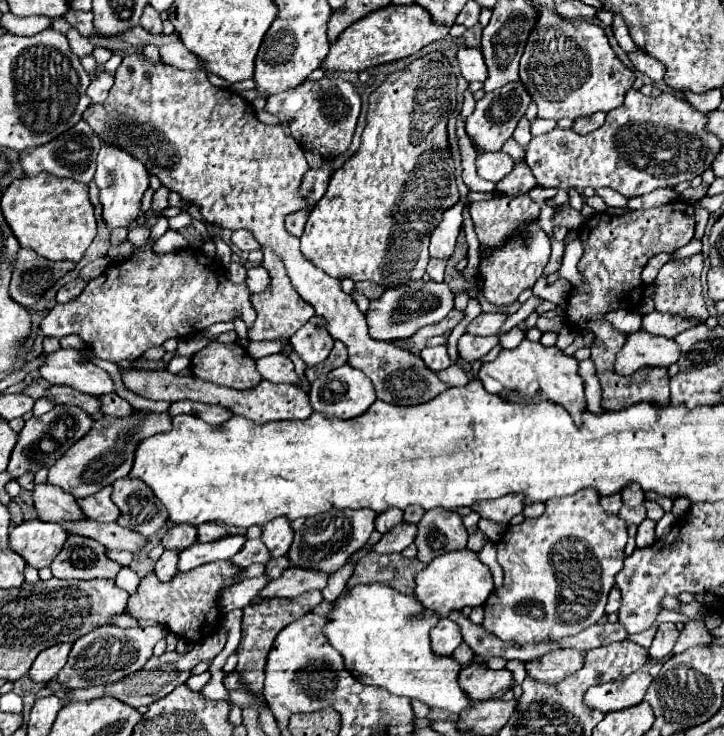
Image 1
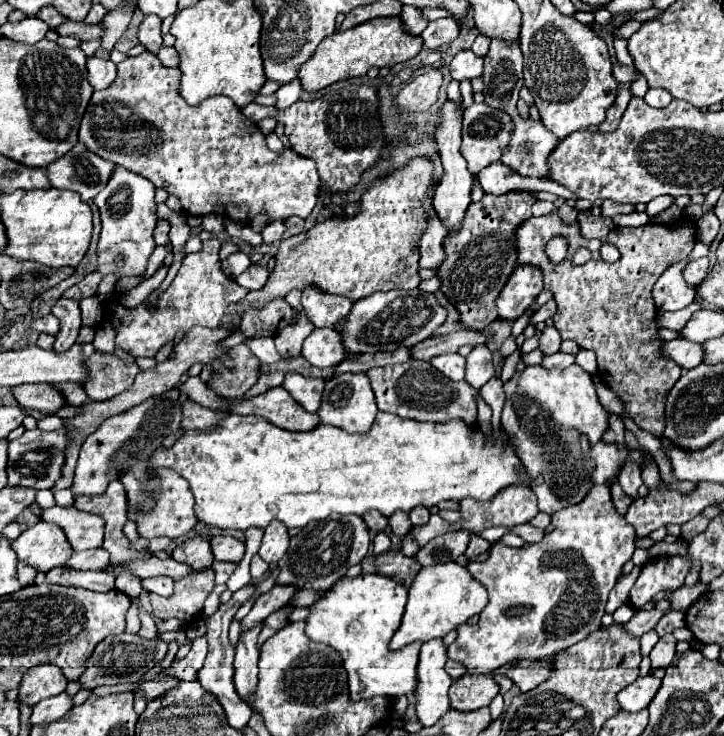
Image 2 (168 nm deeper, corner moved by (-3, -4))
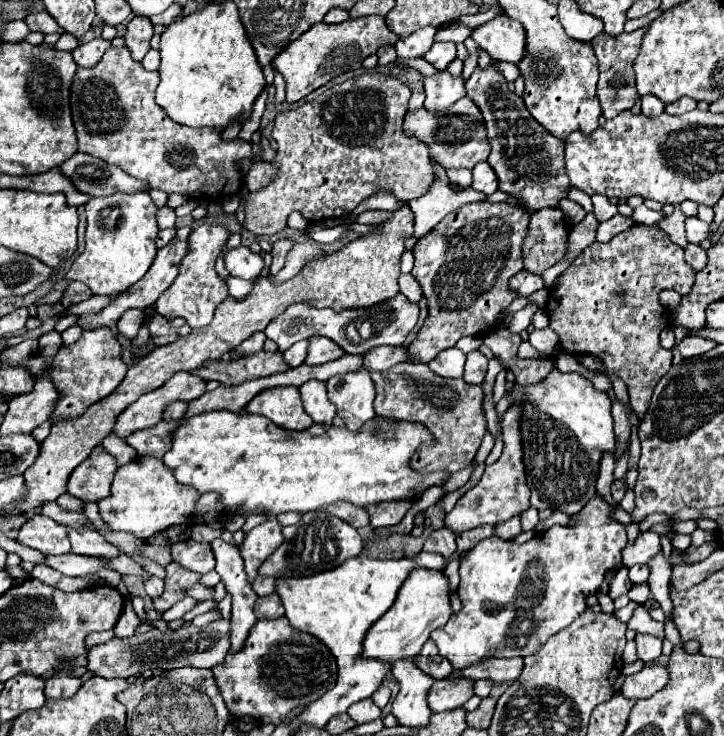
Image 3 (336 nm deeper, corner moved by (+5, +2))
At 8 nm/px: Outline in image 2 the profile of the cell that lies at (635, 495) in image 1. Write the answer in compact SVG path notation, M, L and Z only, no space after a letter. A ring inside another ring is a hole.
M626 461L626 465L622 467L620 475L618 475L618 483L624 489L624 493L628 497L638 497L638 487L642 485L642 477L640 477L640 467L632 461Z

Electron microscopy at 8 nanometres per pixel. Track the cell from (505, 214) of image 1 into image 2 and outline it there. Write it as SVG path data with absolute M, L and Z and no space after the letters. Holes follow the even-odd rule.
M556 209L542 217L530 217L516 229L516 255L518 263L538 265L544 273L544 289L554 293L554 301L558 303L558 311L554 315L554 327L560 331L562 339L574 339L582 349L592 349L598 357L598 373L608 383L610 389L618 395L618 399L624 405L624 413L644 431L650 431L656 437L662 437L666 417L666 397L672 389L672 385L680 377L680 367L660 355L660 339L658 339L658 325L656 325L656 305L652 301L652 285L656 279L664 273L666 267L682 261L688 257L696 243L696 227L690 219L680 219L676 225L664 225L664 223L648 223L642 227L618 227L612 229L606 237L610 243L614 243L620 251L620 259L616 263L602 261L598 249L602 245L600 239L586 239L580 233L577 221L572 225L562 222ZM562 236L568 241L568 255L558 264L553 264L546 255L546 243L553 237ZM588 247L592 251L592 259L584 265L574 265L573 256L576 249Z

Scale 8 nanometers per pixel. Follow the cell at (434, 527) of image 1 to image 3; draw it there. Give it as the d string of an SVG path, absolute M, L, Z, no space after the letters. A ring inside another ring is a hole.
M446 527L432 531L432 535L426 539L424 543L424 551L432 551L438 553L442 557L452 557L456 553L456 541L454 541L454 533Z

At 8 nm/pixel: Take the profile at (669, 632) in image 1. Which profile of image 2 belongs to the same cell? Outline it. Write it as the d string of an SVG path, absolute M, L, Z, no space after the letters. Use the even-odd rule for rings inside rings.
M672 633L660 637L660 641L656 643L656 647L650 651L650 661L652 661L652 667L658 669L658 667L670 667L672 661L674 661L674 655L676 655L676 639Z

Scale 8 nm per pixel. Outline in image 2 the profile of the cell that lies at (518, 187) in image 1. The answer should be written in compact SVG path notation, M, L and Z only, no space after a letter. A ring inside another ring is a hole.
M510 191L506 195L486 193L478 203L470 203L462 229L444 239L446 261L438 269L438 277L442 277L442 291L458 307L460 321L468 329L480 331L498 319L494 301L516 267L514 229L532 215L534 195L534 191Z

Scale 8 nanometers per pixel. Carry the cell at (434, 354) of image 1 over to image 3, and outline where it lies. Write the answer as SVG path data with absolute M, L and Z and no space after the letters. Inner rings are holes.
M452 347L452 349L444 349L440 351L430 363L428 367L440 375L440 377L462 377L464 373L464 361L466 361L466 355Z

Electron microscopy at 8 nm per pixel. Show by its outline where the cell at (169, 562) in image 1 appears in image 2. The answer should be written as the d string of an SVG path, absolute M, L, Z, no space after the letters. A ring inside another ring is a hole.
M150 577L150 579L144 579L142 583L148 591L158 595L172 595L172 589L174 589L174 579L170 577Z

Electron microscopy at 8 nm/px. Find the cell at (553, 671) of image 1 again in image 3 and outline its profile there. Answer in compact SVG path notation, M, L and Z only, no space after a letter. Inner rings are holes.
M520 657L512 659L484 659L472 667L466 667L460 671L462 677L468 677L472 681L478 679L490 679L490 681L516 681L520 671L524 667L524 661Z

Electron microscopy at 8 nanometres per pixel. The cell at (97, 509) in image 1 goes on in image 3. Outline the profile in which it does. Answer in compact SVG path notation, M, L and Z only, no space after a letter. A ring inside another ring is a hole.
M96 445L88 459L72 471L68 479L68 493L82 501L100 501L110 495L110 483L116 469L116 459L112 459L102 445Z

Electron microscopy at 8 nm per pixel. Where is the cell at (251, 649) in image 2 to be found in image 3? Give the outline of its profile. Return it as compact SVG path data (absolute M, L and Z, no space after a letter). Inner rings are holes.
M214 539L212 551L216 555L216 573L220 575L222 583L226 585L226 591L232 595L232 649L230 653L236 653L244 647L244 641L256 623L254 617L254 603L258 595L252 591L246 571L244 571L244 561L240 557L238 547L224 543L222 539Z

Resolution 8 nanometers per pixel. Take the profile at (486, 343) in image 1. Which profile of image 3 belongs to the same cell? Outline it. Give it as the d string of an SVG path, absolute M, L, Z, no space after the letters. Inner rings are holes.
M472 351L466 357L466 371L464 371L464 381L470 385L482 385L484 375L486 375L486 365L488 359L480 351Z

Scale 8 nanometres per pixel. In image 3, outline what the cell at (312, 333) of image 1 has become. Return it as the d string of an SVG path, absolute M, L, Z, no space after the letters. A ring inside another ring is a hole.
M314 337L310 339L310 347L308 347L308 357L306 357L306 365L322 365L334 359L340 359L344 355L344 351L332 343L330 339L324 337Z

